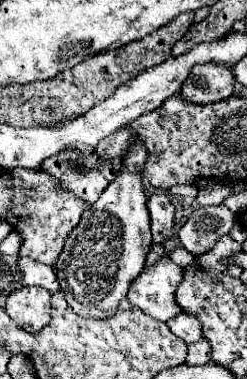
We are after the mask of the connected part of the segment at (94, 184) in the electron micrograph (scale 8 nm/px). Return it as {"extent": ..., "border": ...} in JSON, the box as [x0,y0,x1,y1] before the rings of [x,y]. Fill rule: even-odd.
{"extent":[40,151,116,205],"border":[[[62,151],[42,161],[40,169],[50,177],[54,177],[66,191],[74,193],[76,197],[92,205],[98,201],[102,191],[114,181],[116,173],[112,165],[102,165],[102,161],[94,157],[94,153],[82,155],[82,163],[90,165],[88,175],[78,175],[76,167],[66,167],[66,151]]]}

